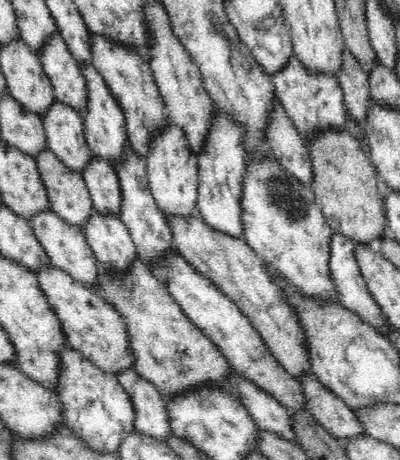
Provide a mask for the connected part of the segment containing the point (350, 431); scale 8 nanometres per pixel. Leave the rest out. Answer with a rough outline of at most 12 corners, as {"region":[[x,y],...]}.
{"region":[[312,372],[298,376],[308,411],[337,440],[366,435],[352,408]]}

